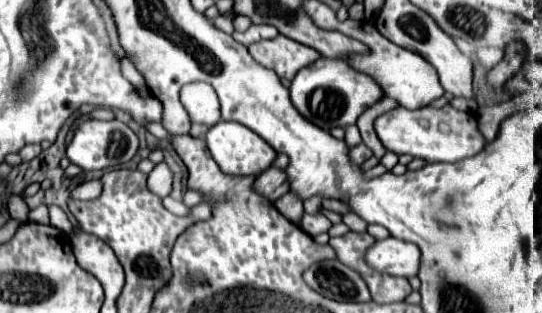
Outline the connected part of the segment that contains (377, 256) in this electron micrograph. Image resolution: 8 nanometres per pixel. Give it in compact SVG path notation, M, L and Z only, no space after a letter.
M387 237L383 241L375 241L375 245L367 251L367 263L381 273L413 277L419 271L421 251L415 243L401 241L397 237Z

